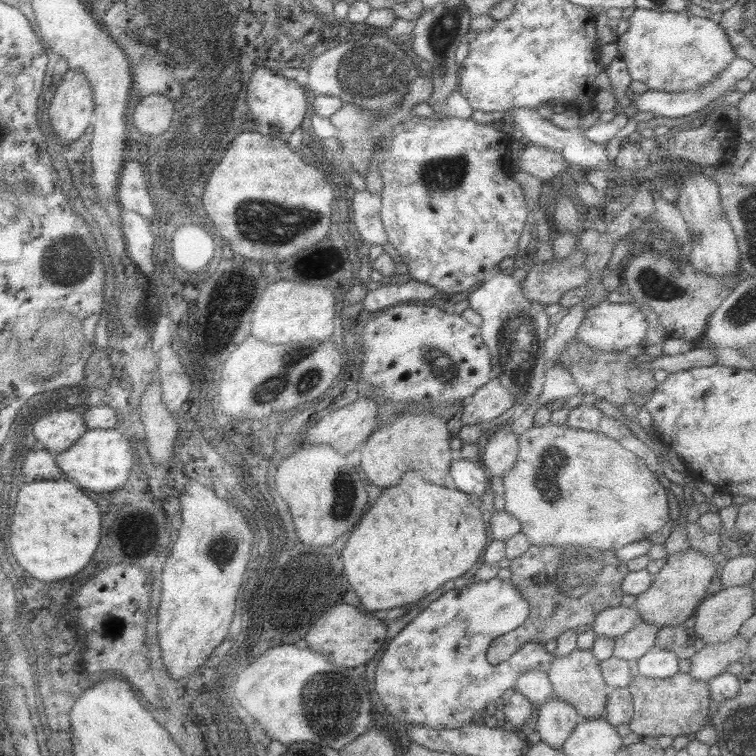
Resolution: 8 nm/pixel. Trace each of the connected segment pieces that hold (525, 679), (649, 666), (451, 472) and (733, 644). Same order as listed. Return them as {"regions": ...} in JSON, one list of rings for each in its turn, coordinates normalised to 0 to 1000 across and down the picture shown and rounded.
{"regions":[[[[710,884],[687,892],[681,901],[680,914],[693,921],[702,930],[705,944],[729,925],[729,905],[724,899],[721,888]]],[[[866,854],[841,873],[843,889],[848,896],[880,898],[897,889],[894,861],[885,862]]],[[[608,606],[598,608],[593,619],[591,636],[602,648],[631,656],[636,661],[642,646],[647,642],[647,631],[634,611],[623,611]]],[[[976,839],[962,849],[931,852],[911,870],[911,894],[922,901],[937,903],[940,897],[959,889],[966,876],[975,876],[987,866],[987,852],[988,845]]]]}

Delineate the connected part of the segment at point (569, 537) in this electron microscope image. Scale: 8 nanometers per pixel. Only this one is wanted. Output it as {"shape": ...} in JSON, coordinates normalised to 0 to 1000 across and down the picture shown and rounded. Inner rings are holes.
{"shape":[[[725,558],[692,570],[684,585],[681,614],[663,632],[665,671],[687,689],[688,701],[702,721],[815,729],[833,717],[856,713],[886,687],[881,651],[868,628],[815,582],[795,573]]]}

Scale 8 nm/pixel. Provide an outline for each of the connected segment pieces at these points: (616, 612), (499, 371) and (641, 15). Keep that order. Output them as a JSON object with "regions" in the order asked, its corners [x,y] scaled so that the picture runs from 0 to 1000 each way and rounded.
{"regions":[[[[819,799],[794,807],[782,823],[780,833],[788,843],[812,845],[828,837],[843,823],[845,823],[845,817],[840,806]]],[[[663,360],[640,370],[616,396],[619,406],[636,419],[632,440],[647,467],[648,500],[656,500],[664,508],[664,512],[679,525],[681,537],[689,536],[692,541],[702,537],[713,524],[724,483],[717,463],[724,447],[726,419],[718,413],[718,402],[692,394],[688,374],[677,365],[665,364]]],[[[840,11],[829,30],[832,33],[827,42],[815,52],[815,63],[817,71],[821,71],[817,77],[825,82],[833,106],[845,106],[862,120],[894,123],[919,119],[940,108],[974,74],[962,46],[947,25],[935,26],[907,15],[888,17]]]]}

